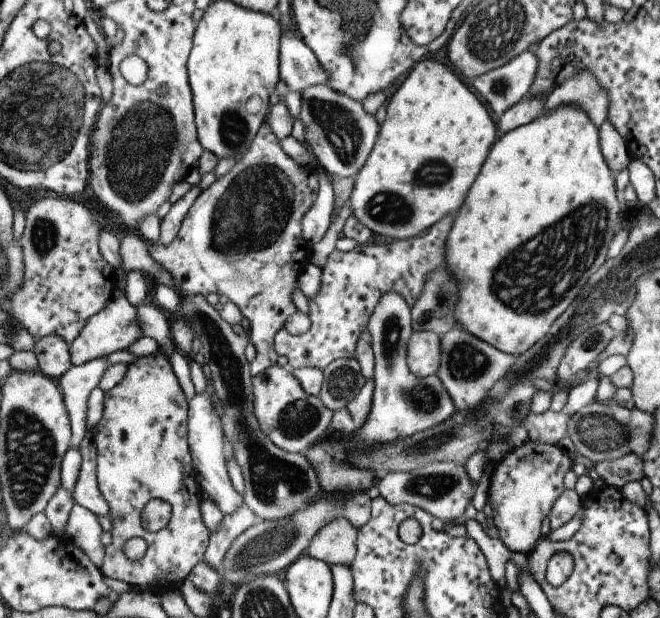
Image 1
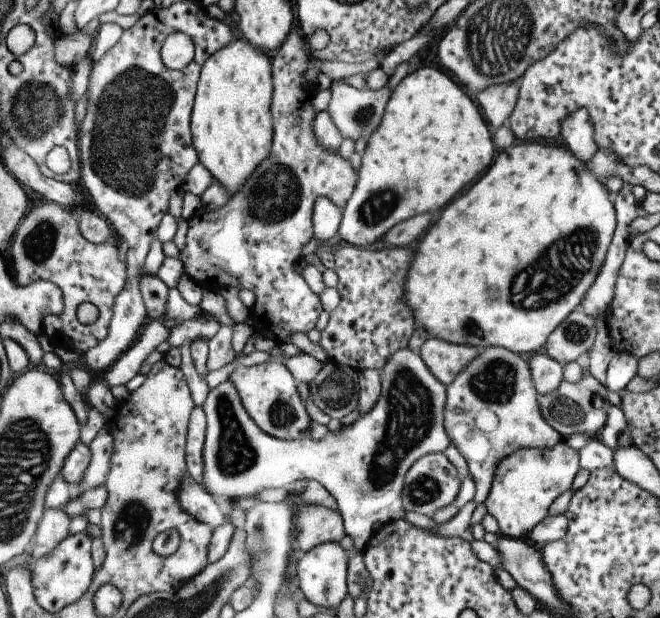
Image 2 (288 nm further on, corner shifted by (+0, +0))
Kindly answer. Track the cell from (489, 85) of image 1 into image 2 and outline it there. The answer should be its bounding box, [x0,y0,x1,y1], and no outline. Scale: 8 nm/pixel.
[475,82,519,128]

